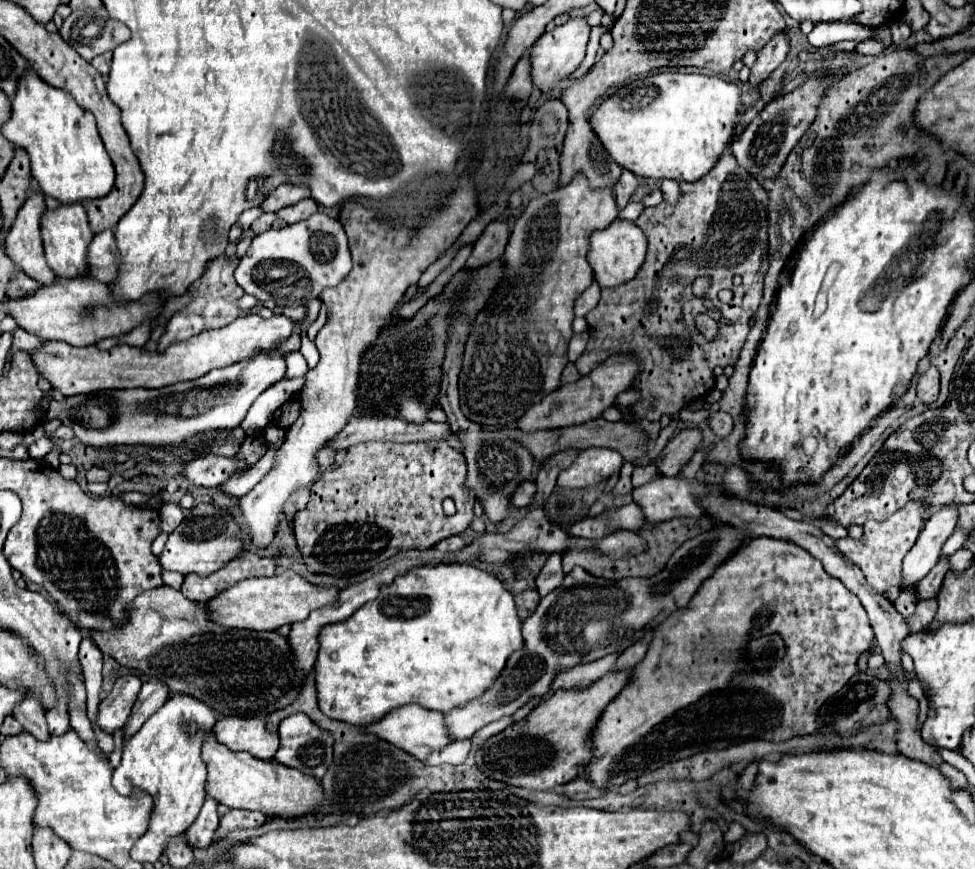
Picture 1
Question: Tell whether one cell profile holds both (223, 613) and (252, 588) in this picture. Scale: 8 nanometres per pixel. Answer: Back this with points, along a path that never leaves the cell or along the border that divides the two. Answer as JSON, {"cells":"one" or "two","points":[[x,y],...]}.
{"cells":"one","points":[[225,611],[240,613],[243,599]]}

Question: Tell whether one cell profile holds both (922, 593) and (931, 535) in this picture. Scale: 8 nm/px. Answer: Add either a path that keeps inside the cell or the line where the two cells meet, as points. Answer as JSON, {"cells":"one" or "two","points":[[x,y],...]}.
{"cells":"two","points":[[915,589],[919,581],[927,576],[927,573],[931,571],[941,557]]}

